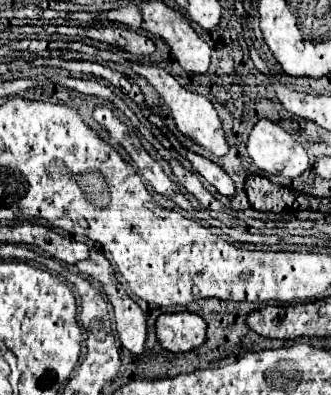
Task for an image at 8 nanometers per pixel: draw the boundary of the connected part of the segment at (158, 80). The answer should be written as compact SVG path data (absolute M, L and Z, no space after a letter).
M122 59L120 65L128 65L136 71L136 75L142 75L144 79L148 79L148 83L158 91L158 95L166 101L166 105L170 107L170 113L174 117L174 123L178 125L178 129L182 133L186 133L188 137L192 137L196 143L200 143L202 147L210 149L214 155L222 157L228 153L228 145L226 145L226 139L224 139L224 131L222 131L222 123L218 119L218 113L214 109L214 105L198 95L198 93L192 93L188 89L184 89L170 73L166 73L162 67L158 67L156 63L132 63L132 61L126 61Z

